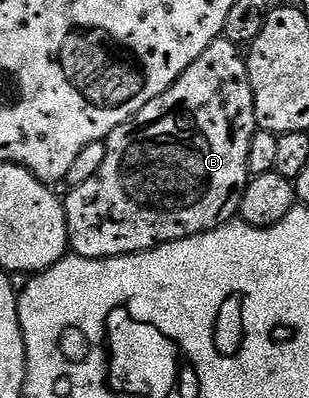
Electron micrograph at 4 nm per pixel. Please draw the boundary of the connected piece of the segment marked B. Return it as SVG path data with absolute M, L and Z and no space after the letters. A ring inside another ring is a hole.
M224 39L213 41L211 47L207 47L207 51L203 51L203 55L199 55L199 59L195 59L195 63L191 63L191 67L187 67L187 71L183 71L183 75L179 75L179 79L175 79L175 83L167 87L163 95L159 95L159 99L151 99L151 103L147 103L143 111L139 111L127 123L115 127L115 131L111 131L111 135L104 140L107 147L107 159L103 159L103 167L99 167L99 171L95 171L95 175L91 175L87 183L74 185L68 190L69 194L64 194L63 204L69 232L69 249L76 256L86 257L92 261L104 257L122 257L154 249L157 245L187 239L191 235L206 233L234 220L241 212L241 200L246 187L251 183L247 167L247 151L251 149L251 139L258 128L249 67L242 50Z

